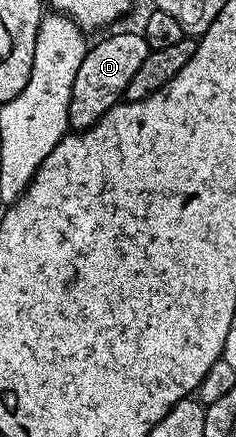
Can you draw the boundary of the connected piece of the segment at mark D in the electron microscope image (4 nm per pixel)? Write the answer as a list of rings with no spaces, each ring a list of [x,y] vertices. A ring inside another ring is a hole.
[[[119,32],[93,45],[86,51],[83,63],[72,83],[71,102],[68,106],[69,125],[74,131],[84,131],[107,110],[120,103],[132,75],[143,66],[150,50],[142,33]]]

